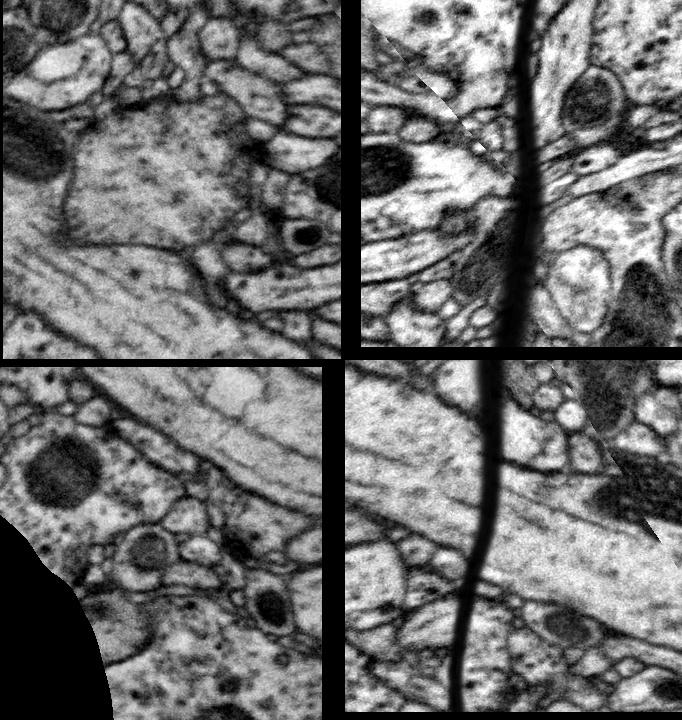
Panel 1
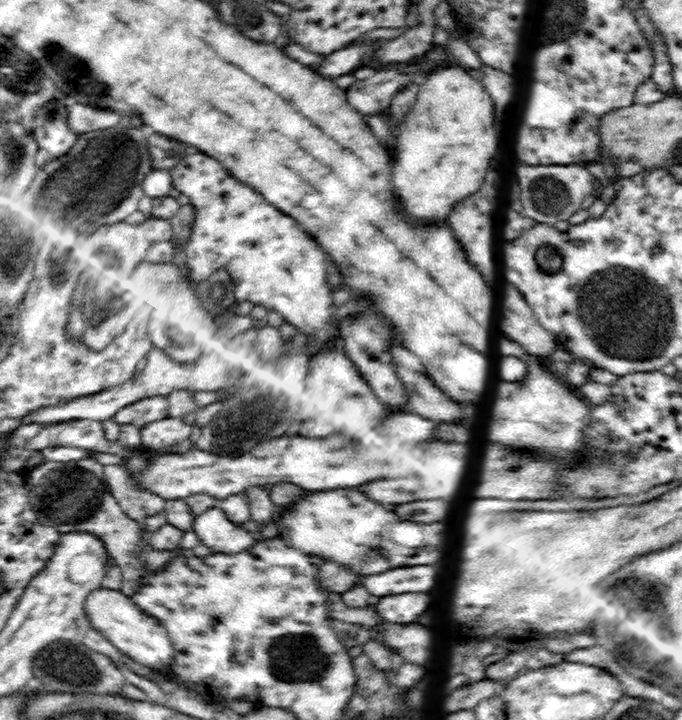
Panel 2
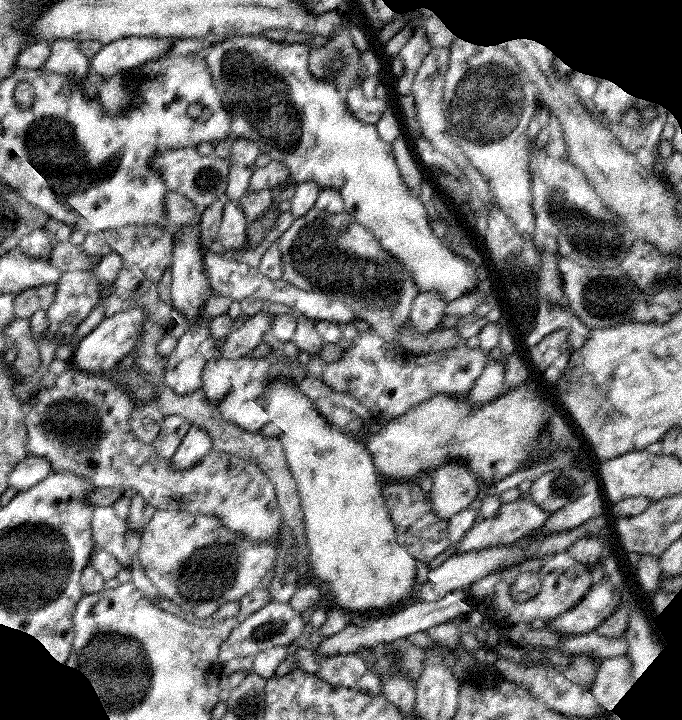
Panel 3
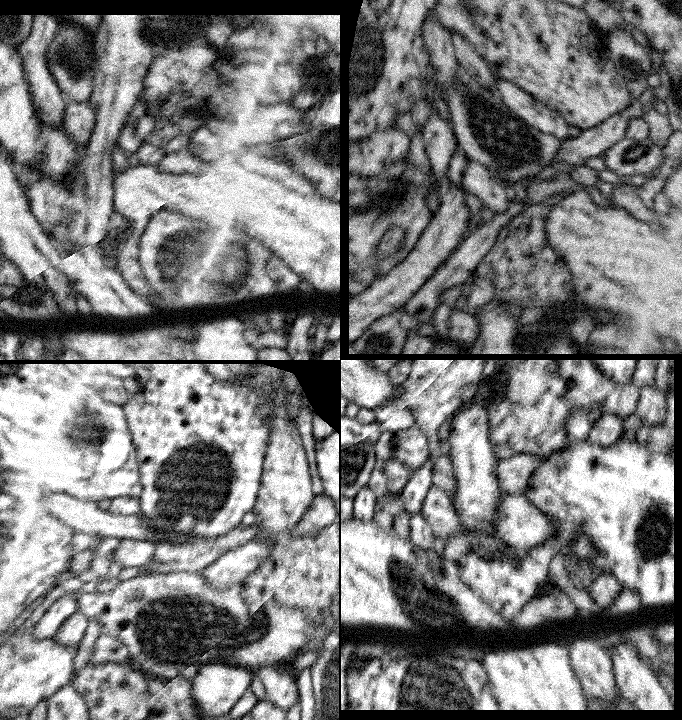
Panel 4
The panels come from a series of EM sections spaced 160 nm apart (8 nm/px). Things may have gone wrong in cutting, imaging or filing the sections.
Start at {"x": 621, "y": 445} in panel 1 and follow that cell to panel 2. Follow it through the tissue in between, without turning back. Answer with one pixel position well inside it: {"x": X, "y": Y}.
{"x": 82, "y": 120}

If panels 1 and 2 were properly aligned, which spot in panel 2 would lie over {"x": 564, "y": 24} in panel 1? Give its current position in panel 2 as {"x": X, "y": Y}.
{"x": 80, "y": 576}

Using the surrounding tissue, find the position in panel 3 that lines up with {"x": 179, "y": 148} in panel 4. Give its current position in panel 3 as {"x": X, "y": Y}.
{"x": 442, "y": 337}

